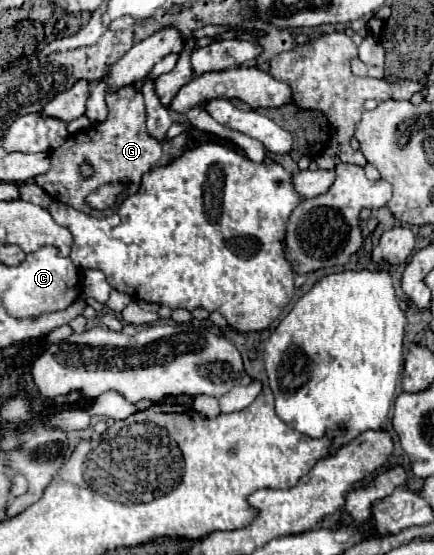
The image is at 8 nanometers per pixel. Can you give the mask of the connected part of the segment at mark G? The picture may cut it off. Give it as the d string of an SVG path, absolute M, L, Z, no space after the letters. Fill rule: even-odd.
M124 87L116 93L106 93L106 105L108 105L108 119L104 123L96 123L86 131L74 133L68 137L64 145L54 149L50 153L50 169L42 175L36 175L34 181L54 199L62 201L66 205L72 205L74 209L88 213L92 217L106 217L116 211L116 205L106 211L90 209L86 203L86 197L94 193L98 187L108 183L124 183L126 189L118 195L116 203L120 203L130 193L138 191L140 179L146 171L150 171L158 159L160 159L160 141L152 139L146 131L146 107L142 93L134 91L134 87ZM84 161L90 163L92 173L86 177L82 175Z

